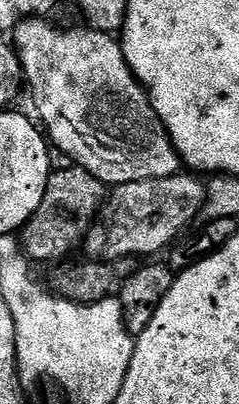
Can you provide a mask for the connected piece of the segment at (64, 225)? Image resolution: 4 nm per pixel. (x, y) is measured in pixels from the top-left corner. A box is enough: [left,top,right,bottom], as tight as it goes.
[20,167,107,262]

